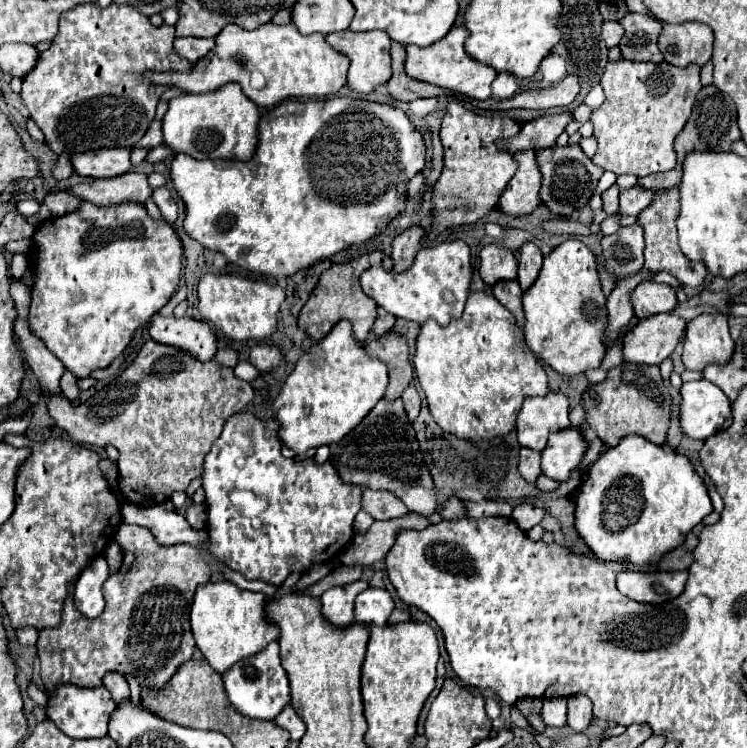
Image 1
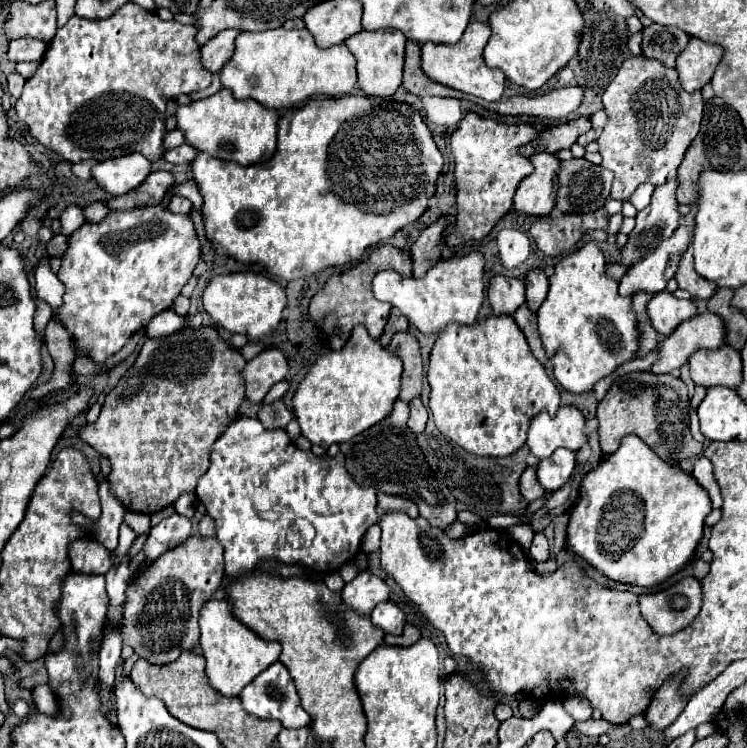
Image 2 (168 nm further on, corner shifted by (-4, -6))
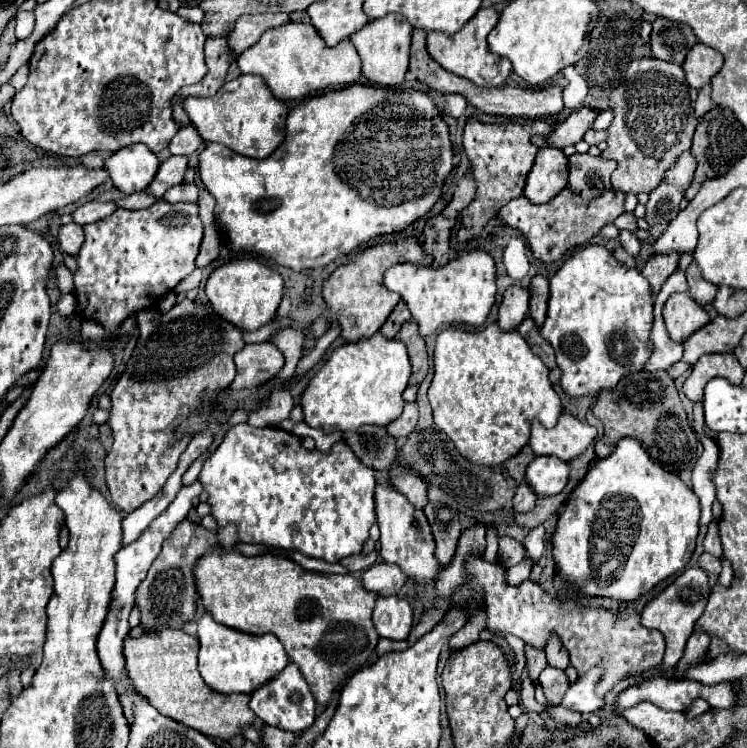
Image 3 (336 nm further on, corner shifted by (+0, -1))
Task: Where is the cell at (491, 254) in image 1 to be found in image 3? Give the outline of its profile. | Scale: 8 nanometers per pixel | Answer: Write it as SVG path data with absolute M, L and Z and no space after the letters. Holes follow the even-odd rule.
M511 286L505 290L503 302L499 306L499 328L501 330L515 330L529 312L529 290Z

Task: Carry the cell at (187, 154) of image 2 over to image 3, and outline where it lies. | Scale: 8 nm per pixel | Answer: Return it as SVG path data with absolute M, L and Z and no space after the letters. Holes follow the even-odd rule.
M189 124L189 126L179 128L179 132L175 134L175 138L171 140L169 150L171 150L171 154L185 154L185 156L189 156L189 154L193 154L201 144L203 144L203 140L201 140L199 132L195 130L193 124Z

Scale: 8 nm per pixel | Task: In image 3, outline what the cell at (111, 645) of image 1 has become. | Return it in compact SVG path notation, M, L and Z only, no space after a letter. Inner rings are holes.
M185 518L183 522L177 524L171 536L163 542L163 550L151 564L145 582L141 582L137 590L135 606L141 610L141 626L145 628L145 632L159 632L165 628L179 630L185 628L185 624L193 622L197 602L193 566L197 558L201 558L205 552L217 546L219 546L217 534L205 530L199 522L191 522Z

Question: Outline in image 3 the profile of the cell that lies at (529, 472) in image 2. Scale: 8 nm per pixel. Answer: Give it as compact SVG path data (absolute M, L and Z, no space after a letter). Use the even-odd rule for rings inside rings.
M523 484L517 488L517 492L513 496L513 510L515 512L531 512L535 506L535 500L537 500L537 496L531 492L531 488L527 484Z

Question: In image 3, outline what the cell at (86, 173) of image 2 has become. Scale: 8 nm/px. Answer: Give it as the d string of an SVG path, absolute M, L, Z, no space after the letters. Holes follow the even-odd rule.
M89 152L89 154L85 154L81 158L81 164L87 164L89 168L101 168L107 156L111 156L111 154L109 152L99 152L99 154L97 152Z

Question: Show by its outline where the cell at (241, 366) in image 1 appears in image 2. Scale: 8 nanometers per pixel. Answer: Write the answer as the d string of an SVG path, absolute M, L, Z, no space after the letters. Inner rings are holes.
M279 381L279 383L275 383L269 391L267 391L267 395L265 395L265 403L271 403L271 401L277 401L277 399L281 399L283 397L283 393L289 389L289 385L285 383L285 381Z

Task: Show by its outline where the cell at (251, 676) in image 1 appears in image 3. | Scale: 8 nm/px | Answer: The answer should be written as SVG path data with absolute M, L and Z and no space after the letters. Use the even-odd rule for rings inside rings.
M293 662L287 664L287 668L283 670L283 674L279 674L279 678L273 678L267 686L261 686L259 690L255 690L251 694L249 706L263 722L277 726L281 730L289 730L289 732L307 730L315 722L315 710L317 710L311 688L307 686L303 674Z

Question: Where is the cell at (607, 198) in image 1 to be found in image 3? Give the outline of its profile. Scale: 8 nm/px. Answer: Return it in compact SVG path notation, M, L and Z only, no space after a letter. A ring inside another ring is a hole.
M625 212L623 216L619 216L613 224L615 224L619 230L629 230L629 232L635 232L635 230L637 230L637 218L635 218L635 214L631 214L631 212Z

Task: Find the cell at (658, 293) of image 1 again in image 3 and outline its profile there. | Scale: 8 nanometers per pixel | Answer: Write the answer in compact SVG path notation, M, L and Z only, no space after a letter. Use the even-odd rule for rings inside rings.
M681 292L669 296L663 308L663 318L669 338L675 342L685 342L693 332L709 322L709 314L689 294Z

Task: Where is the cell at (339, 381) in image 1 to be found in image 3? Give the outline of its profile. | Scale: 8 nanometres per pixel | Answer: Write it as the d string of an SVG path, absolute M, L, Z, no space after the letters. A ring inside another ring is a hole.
M381 332L371 338L339 346L323 368L311 378L301 396L305 422L313 428L357 430L361 426L387 426L403 410L403 390L411 376L407 346L397 338L385 338Z

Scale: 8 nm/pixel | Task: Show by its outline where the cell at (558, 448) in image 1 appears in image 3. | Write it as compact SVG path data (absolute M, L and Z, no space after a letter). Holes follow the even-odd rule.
M539 456L527 466L525 480L531 490L535 490L537 496L555 496L559 494L569 476L567 462L559 462L551 456Z

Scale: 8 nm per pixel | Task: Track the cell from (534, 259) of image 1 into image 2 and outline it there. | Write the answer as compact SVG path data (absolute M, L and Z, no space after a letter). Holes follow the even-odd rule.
M531 269L525 277L525 289L527 289L527 305L531 307L531 311L539 309L539 303L543 303L545 295L547 295L547 275L543 269Z

